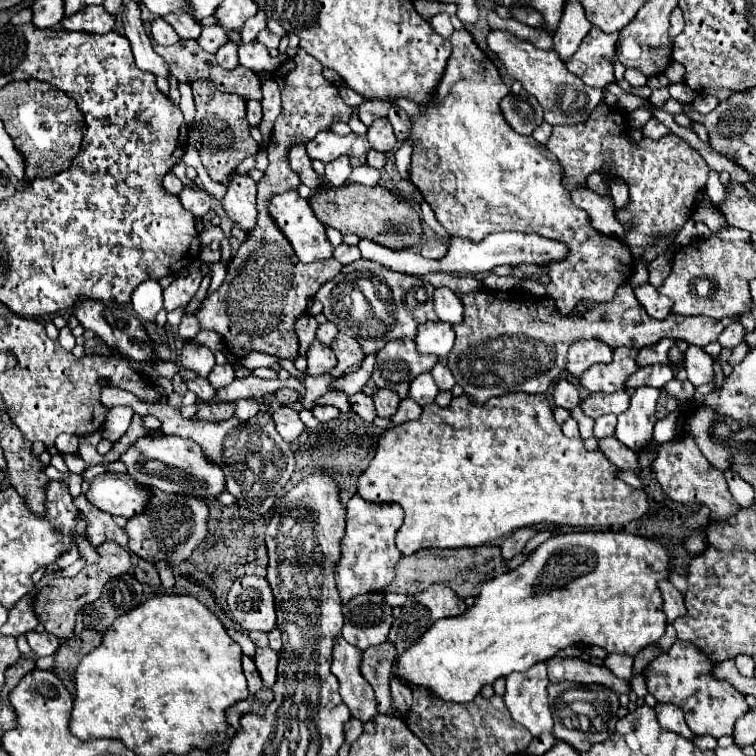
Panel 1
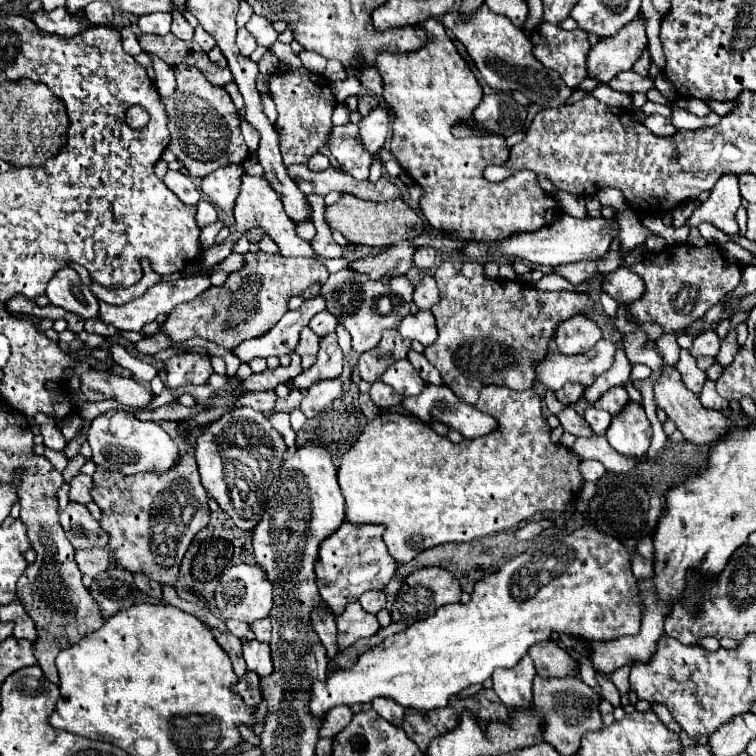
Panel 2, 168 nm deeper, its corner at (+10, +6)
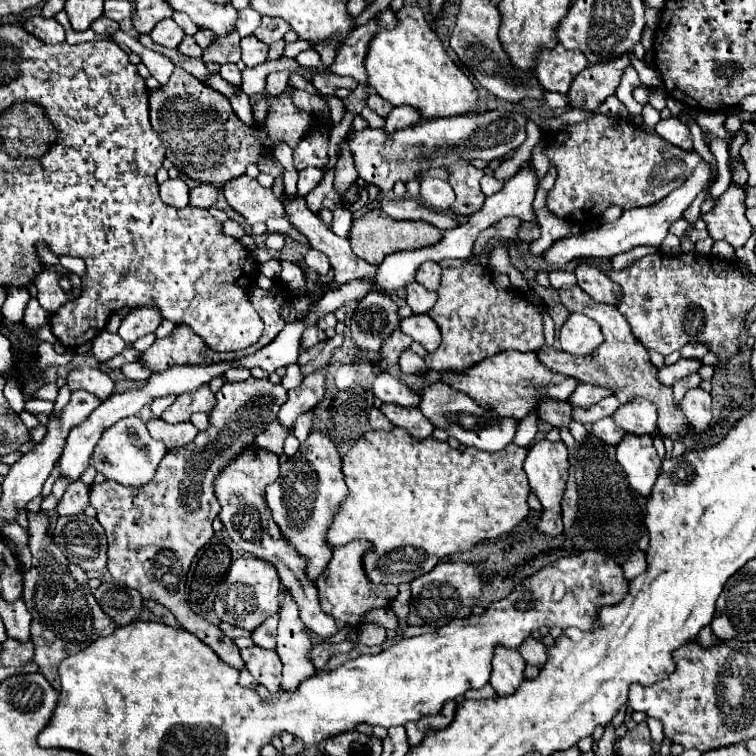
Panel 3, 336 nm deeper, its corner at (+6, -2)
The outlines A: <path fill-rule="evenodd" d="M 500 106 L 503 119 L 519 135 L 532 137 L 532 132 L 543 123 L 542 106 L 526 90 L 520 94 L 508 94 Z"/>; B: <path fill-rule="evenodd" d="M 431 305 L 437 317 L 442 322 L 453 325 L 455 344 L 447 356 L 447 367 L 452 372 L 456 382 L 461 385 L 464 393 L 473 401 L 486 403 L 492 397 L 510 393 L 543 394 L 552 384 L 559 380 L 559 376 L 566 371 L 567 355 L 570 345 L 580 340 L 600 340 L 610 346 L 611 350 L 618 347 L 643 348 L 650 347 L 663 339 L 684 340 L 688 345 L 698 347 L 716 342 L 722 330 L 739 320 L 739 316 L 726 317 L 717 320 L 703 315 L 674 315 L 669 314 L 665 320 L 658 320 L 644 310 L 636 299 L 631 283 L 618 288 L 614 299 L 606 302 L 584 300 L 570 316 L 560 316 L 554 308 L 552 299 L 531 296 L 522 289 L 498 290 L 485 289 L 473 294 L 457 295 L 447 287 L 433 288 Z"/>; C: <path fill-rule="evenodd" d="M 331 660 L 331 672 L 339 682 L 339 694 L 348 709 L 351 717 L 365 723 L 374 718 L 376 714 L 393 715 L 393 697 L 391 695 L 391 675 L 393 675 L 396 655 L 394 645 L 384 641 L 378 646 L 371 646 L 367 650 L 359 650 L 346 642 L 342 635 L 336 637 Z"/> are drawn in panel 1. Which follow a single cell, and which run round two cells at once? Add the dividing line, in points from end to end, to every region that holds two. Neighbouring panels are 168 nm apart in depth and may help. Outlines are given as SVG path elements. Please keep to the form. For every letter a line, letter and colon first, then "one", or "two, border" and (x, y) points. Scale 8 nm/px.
A: one
B: two, border (459, 295), (464, 306), (464, 312), (461, 322), (453, 325)
C: two, border (362, 651), (359, 669), (361, 675), (373, 690), (378, 712)

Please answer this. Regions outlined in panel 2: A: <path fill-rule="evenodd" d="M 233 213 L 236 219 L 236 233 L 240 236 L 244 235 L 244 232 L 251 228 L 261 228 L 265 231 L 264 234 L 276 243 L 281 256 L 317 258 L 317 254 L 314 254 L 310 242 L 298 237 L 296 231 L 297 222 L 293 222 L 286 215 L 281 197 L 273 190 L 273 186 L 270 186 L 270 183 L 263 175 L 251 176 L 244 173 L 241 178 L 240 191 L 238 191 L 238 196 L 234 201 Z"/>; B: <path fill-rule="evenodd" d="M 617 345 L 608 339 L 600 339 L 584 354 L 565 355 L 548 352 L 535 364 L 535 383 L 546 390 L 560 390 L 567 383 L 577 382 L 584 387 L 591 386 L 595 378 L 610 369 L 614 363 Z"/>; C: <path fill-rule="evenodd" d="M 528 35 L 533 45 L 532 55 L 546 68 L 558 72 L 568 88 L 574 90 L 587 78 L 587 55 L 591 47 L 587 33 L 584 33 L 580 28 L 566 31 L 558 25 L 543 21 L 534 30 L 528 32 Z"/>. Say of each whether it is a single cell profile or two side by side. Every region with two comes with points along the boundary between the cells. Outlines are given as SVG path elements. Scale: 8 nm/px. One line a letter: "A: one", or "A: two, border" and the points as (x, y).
A: one
B: one
C: one

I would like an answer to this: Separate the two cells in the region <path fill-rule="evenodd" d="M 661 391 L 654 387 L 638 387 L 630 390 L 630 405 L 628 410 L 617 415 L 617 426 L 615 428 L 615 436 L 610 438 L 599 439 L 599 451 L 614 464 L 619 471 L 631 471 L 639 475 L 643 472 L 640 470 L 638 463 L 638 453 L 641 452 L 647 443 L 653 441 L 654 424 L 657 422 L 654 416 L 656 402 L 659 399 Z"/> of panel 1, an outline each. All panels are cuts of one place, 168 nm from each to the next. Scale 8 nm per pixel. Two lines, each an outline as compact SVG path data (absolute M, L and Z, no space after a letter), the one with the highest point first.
M638 387L630 390L628 410L617 415L615 438L633 452L641 452L647 443L653 441L656 402L661 391L654 387Z
M615 436L599 439L599 451L603 452L603 455L610 460L611 464L619 468L620 472L622 470L631 471L636 475L643 472L643 470L640 470L640 464L638 463L638 453L631 451L625 444L619 442Z

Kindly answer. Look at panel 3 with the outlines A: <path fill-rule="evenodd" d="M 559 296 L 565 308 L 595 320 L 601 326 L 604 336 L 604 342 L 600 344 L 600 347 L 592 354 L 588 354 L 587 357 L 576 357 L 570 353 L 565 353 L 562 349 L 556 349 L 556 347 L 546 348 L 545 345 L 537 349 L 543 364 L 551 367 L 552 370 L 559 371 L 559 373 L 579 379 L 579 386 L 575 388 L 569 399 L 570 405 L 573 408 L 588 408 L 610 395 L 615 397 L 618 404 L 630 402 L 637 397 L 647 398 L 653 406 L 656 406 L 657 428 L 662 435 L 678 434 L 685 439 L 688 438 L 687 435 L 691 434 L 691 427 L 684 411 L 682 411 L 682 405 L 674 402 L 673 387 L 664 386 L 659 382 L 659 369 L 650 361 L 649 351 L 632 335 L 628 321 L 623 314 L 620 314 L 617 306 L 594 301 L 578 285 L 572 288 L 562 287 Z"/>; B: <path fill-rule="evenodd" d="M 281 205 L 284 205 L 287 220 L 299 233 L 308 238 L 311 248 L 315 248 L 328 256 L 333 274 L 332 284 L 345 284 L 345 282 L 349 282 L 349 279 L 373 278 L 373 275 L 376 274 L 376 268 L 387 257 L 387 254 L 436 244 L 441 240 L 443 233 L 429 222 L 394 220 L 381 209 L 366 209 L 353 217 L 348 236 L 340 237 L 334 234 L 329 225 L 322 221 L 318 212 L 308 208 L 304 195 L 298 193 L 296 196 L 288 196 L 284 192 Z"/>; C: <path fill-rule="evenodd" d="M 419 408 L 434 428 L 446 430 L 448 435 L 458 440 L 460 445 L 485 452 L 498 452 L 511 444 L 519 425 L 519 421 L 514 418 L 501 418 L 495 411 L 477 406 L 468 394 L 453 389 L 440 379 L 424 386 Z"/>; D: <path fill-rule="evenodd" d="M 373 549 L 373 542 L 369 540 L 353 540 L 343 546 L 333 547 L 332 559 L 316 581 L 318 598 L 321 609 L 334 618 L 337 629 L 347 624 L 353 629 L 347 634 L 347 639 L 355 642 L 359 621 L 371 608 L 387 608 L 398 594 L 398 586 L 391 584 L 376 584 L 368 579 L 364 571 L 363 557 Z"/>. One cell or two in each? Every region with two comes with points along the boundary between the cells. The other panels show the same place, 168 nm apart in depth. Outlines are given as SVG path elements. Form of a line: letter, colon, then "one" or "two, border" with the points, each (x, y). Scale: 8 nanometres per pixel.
A: two, border (579, 383), (595, 383), (606, 387), (612, 394)
B: two, border (347, 236), (351, 249), (364, 260), (377, 266)
C: one
D: one

